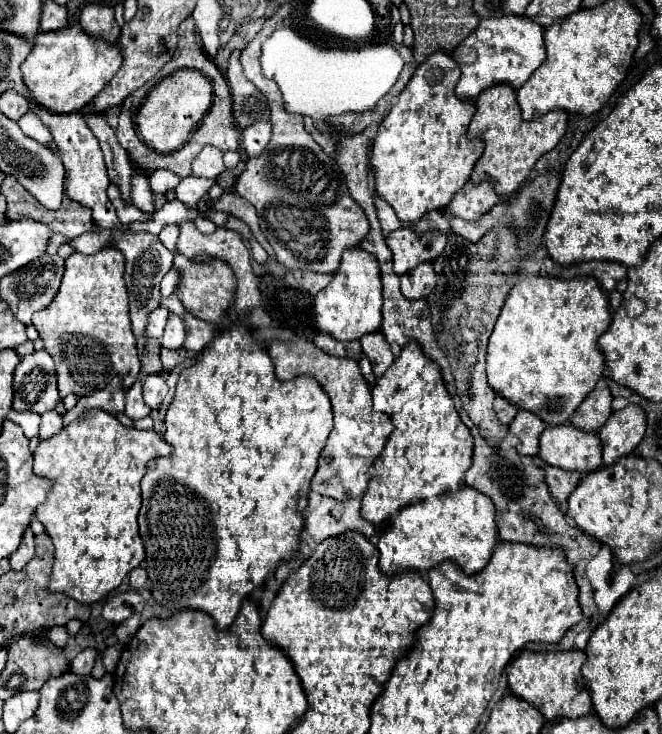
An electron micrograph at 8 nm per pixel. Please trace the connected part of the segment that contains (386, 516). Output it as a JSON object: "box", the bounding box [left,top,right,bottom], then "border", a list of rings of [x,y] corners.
{"box":[360,341,472,527],"border":[[[410,341],[376,381],[372,399],[374,411],[386,413],[394,423],[394,431],[370,467],[372,479],[368,491],[362,495],[360,513],[374,527],[382,527],[412,501],[456,491],[464,483],[464,473],[472,463],[472,435],[454,409],[438,365],[424,357],[416,341]]]}

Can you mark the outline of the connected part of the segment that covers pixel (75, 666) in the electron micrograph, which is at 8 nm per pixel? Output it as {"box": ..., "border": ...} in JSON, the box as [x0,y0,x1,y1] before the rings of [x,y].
{"box":[70,649,96,675],"border":[[[84,649],[72,659],[70,671],[76,673],[76,675],[90,675],[90,671],[94,667],[94,659],[96,659],[96,651],[94,649]]]}

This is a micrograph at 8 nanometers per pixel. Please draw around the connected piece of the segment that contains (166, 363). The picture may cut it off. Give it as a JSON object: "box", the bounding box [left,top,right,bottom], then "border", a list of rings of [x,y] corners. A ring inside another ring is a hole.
{"box":[160,349,186,373],"border":[[[162,349],[160,351],[160,359],[162,359],[162,367],[166,373],[170,373],[176,365],[180,365],[186,359],[186,349],[178,349],[178,351],[168,351]]]}

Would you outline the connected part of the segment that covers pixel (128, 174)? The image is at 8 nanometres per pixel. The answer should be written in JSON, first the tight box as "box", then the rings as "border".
{"box":[86,113,132,205],"border":[[[86,113],[86,123],[92,129],[92,133],[98,137],[100,147],[104,151],[104,159],[106,159],[106,167],[108,167],[108,177],[110,183],[114,183],[120,189],[122,201],[126,205],[132,205],[130,199],[130,181],[132,181],[132,163],[128,161],[128,155],[124,153],[124,149],[120,149],[120,143],[116,139],[116,131],[106,123],[106,115],[104,113]]]}

